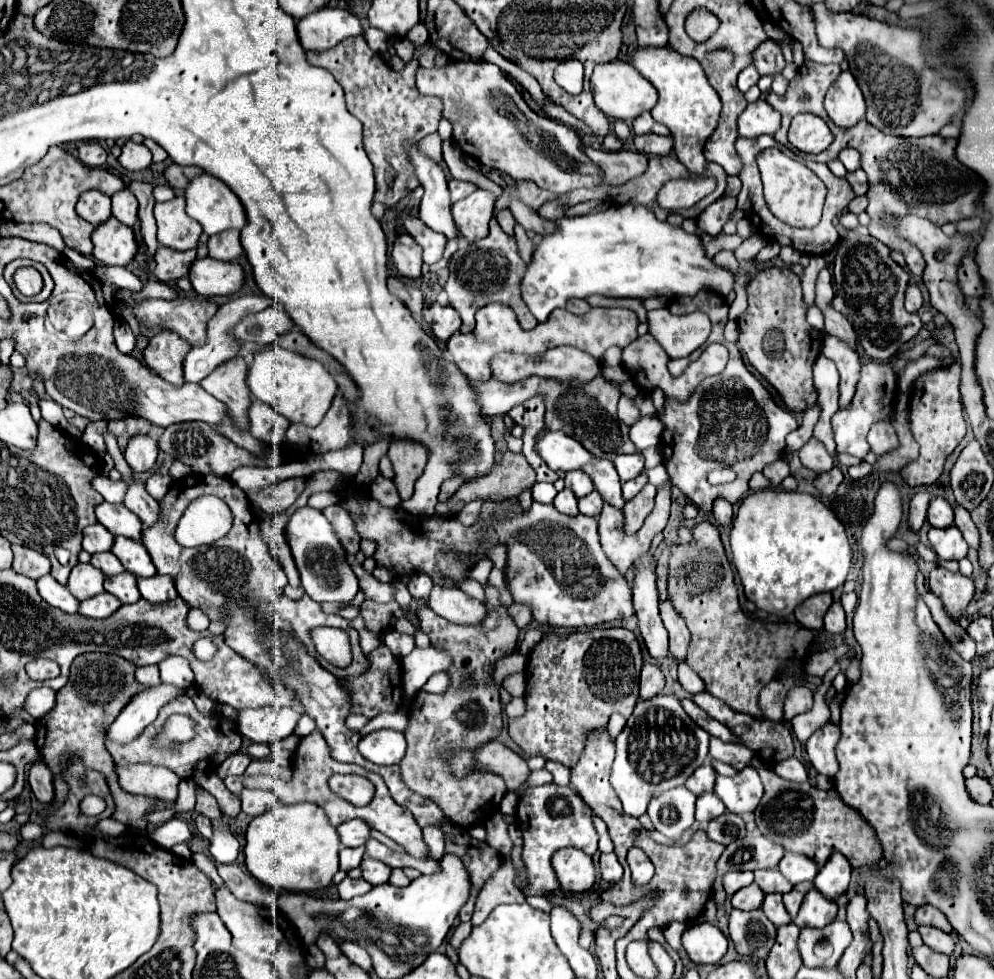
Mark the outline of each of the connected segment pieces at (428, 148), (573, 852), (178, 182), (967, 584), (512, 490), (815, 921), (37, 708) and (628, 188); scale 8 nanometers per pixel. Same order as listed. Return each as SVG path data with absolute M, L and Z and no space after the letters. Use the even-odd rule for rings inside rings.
M436 132L422 138L418 142L418 148L422 148L422 152L426 152L426 156L430 156L430 160L434 160L436 164L442 162L442 140L440 140L440 136Z
M562 848L554 852L552 868L558 876L560 890L564 892L586 892L596 880L592 858L578 848Z
M178 164L168 166L166 172L164 172L164 176L166 176L168 184L170 184L172 188L176 188L176 190L184 190L184 188L190 184L190 180L188 180L186 174L184 174L184 168L178 166Z
M936 568L930 572L930 592L938 596L950 618L960 620L966 606L974 596L974 582L960 572L950 572L946 568Z
M506 452L506 454L502 456L502 460L490 470L490 474L486 474L484 478L478 478L478 480L472 480L472 482L462 484L450 500L438 502L438 504L436 504L436 514L456 516L468 502L472 502L472 500L476 500L476 498L494 500L494 502L500 502L500 500L504 500L504 498L516 498L524 488L532 488L532 484L535 483L536 473L532 473L532 468L530 468L530 464L526 462L525 456L521 452Z
M812 888L802 902L802 908L798 912L798 916L794 918L794 924L798 924L800 928L820 928L830 924L836 918L838 906L836 902L824 898L816 888Z
M46 686L36 688L34 692L30 692L30 696L26 700L26 712L32 718L42 718L54 706L54 698L56 698L54 690L50 690Z
M652 156L644 176L638 176L624 186L612 188L608 192L608 200L612 198L612 202L616 204L642 204L650 208L658 220L666 220L668 212L658 206L656 194L668 180L680 178L690 178L690 172L678 162L676 156Z

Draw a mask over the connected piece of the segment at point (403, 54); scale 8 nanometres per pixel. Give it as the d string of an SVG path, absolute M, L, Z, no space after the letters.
M408 38L396 40L396 42L394 42L394 48L396 48L396 54L398 54L404 62L410 62L410 60L414 58L414 44L412 44Z

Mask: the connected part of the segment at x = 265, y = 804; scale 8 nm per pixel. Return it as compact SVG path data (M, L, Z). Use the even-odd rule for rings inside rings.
M244 788L240 794L240 800L242 800L242 810L248 816L264 814L266 810L280 804L276 794L272 794L270 790L252 790L252 788Z

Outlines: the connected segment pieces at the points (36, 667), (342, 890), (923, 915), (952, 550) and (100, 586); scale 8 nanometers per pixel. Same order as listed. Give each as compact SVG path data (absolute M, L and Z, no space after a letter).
M36 658L28 666L25 666L26 673L32 680L41 680L41 674L60 674L60 666L46 658Z
M344 878L340 884L338 884L338 896L342 898L342 900L352 900L354 896L358 896L358 894L366 894L366 892L370 892L370 884L366 882L366 880L362 880L362 878L358 878L358 880L352 880L352 878Z
M920 906L920 908L916 908L914 922L918 926L934 926L934 928L940 928L940 930L944 930L948 934L952 932L952 926L946 920L946 916L938 908L934 908L934 906Z
M956 526L948 528L930 528L928 540L932 550L942 560L962 560L968 554L968 544L962 538L962 532Z
M76 564L72 568L68 588L80 602L88 600L104 592L104 574L98 572L92 564Z

